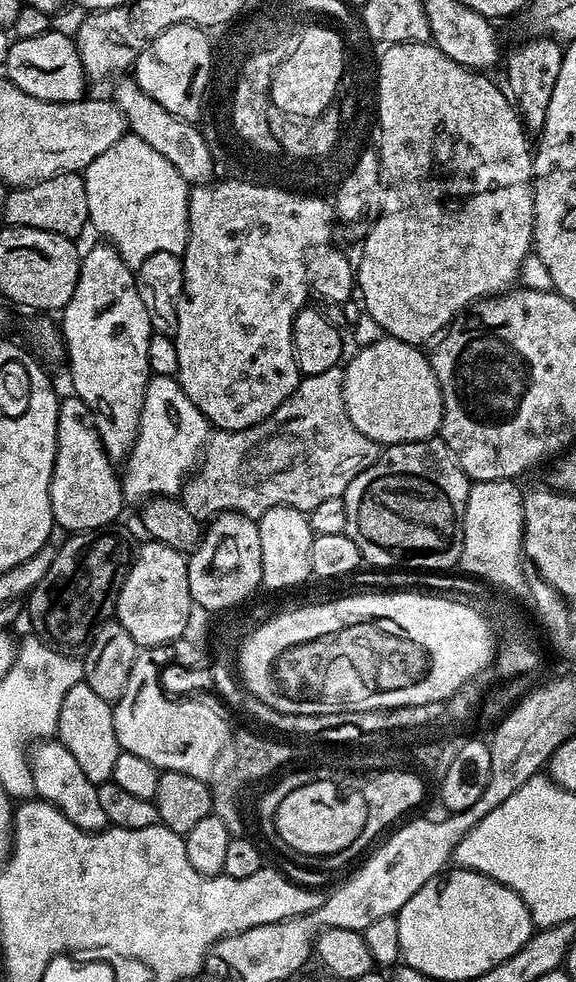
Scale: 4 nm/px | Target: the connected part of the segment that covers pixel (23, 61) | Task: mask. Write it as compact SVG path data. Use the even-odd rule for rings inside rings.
M50 30L46 34L38 34L38 38L13 39L10 50L6 54L6 62L2 66L2 72L10 82L14 82L23 92L34 98L65 104L66 102L85 99L86 96L86 92L84 92L84 84L86 85L84 67L76 49L75 39L69 33L67 36L64 32Z

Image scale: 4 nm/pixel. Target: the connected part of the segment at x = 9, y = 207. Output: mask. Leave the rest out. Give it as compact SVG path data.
M63 172L34 184L25 184L11 189L6 198L6 210L2 213L5 225L14 228L33 228L80 238L84 228L89 227L88 203L84 177L79 172Z

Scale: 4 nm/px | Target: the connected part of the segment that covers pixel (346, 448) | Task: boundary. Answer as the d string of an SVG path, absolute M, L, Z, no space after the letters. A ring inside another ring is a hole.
M339 367L326 370L326 374L314 374L313 376L303 377L300 384L292 391L292 397L286 402L282 402L282 406L278 406L278 410L274 410L274 414L270 414L262 422L237 432L213 431L208 437L207 444L204 445L202 459L199 461L194 475L185 483L182 489L182 499L186 510L190 510L190 514L194 514L194 518L201 522L211 520L219 512L240 512L243 516L258 518L262 514L266 514L266 510L270 510L274 506L282 506L283 504L291 508L297 508L299 512L307 514L314 510L314 506L319 506L320 503L326 502L326 498L343 496L345 490L350 486L350 482L354 482L354 478L358 474L362 474L362 470L366 470L369 466L376 463L380 459L382 451L381 445L377 444L375 440L366 438L366 434L362 434L362 430L358 430L354 426L354 422L350 422L350 418L346 414L344 399L342 398L343 385L344 373Z

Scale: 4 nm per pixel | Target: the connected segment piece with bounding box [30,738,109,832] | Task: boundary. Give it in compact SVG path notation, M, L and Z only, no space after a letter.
M49 738L31 749L30 759L36 796L39 799L62 810L62 814L66 814L66 818L70 818L70 822L74 822L74 826L78 826L83 832L102 832L109 827L106 813L98 802L97 785L91 784L86 774L82 774L78 761L75 760L74 754L70 754L70 750L66 750L66 746L62 746L55 738Z

